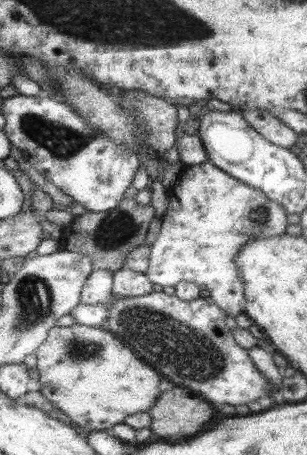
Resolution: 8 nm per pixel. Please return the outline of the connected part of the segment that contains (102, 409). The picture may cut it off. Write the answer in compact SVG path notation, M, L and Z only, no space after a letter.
M74 323L70 327L64 327L57 325L52 330L49 331L48 338L38 347L38 350L35 352L37 356L37 365L38 368L38 380L39 387L38 391L49 401L54 403L56 408L62 409L71 419L75 425L86 428L86 430L98 430L98 431L109 431L115 424L120 424L124 422L125 418L128 416L132 416L132 414L136 414L136 412L148 412L154 404L156 404L156 400L158 400L158 396L160 396L160 388L158 388L158 384L160 384L160 380L162 380L162 376L156 372L156 370L152 370L152 366L150 364L144 364L142 362L142 358L134 356L136 354L133 349L128 348L129 345L124 344L122 340L120 340L117 334L110 332L106 328L98 328L97 326L90 325L81 325L78 323Z

